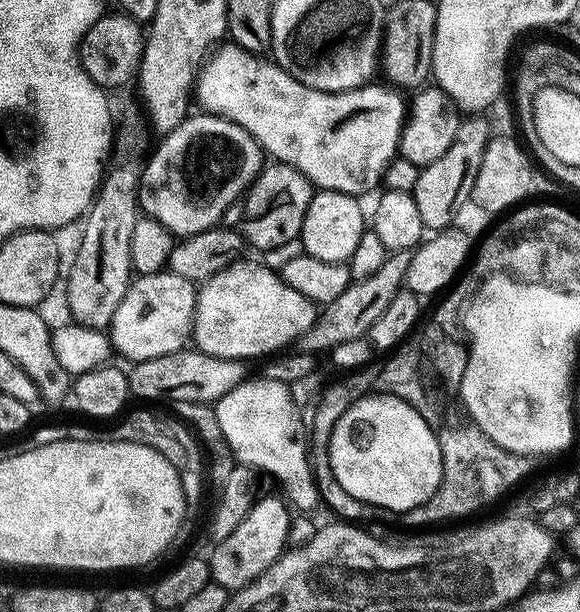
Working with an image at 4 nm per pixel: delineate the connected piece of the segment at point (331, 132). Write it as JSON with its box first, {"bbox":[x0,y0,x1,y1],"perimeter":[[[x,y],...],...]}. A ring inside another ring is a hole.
{"bbox":[196,42,406,197],"perimeter":[[[233,42],[223,43],[221,46],[213,49],[212,55],[203,63],[196,77],[196,96],[198,92],[198,100],[203,104],[205,111],[212,116],[222,116],[225,120],[231,120],[233,124],[239,124],[249,136],[257,142],[258,147],[262,149],[267,157],[273,158],[277,163],[290,164],[296,170],[300,170],[300,174],[304,174],[310,179],[311,184],[319,189],[327,192],[347,192],[349,196],[357,197],[358,192],[366,192],[369,188],[374,187],[383,179],[383,173],[388,168],[391,160],[393,160],[398,152],[398,138],[405,119],[406,108],[404,100],[397,96],[399,93],[394,90],[386,92],[380,88],[372,86],[373,84],[363,86],[361,88],[353,88],[347,92],[321,92],[315,88],[309,88],[299,82],[295,76],[290,76],[278,65],[273,59],[267,60],[261,55],[244,50],[239,44]]]}

